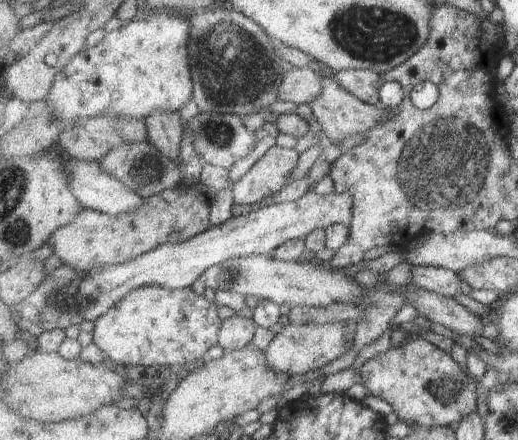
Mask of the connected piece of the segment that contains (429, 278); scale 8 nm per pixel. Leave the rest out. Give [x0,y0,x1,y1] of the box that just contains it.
[410,265,462,298]

